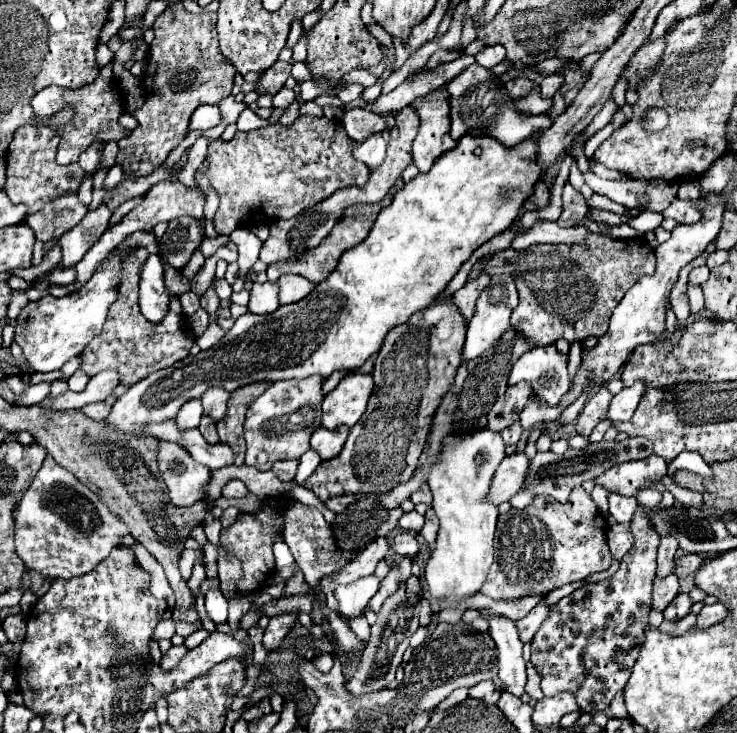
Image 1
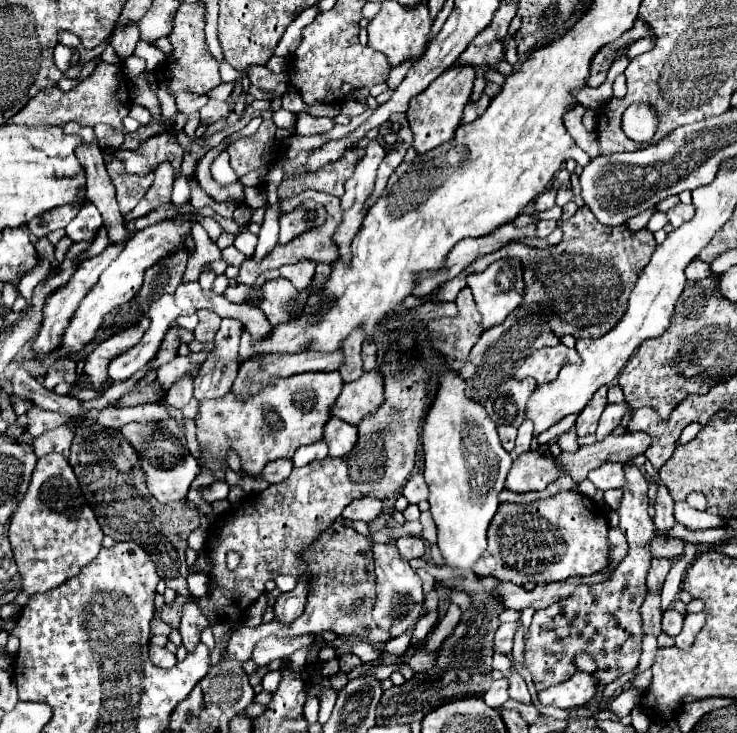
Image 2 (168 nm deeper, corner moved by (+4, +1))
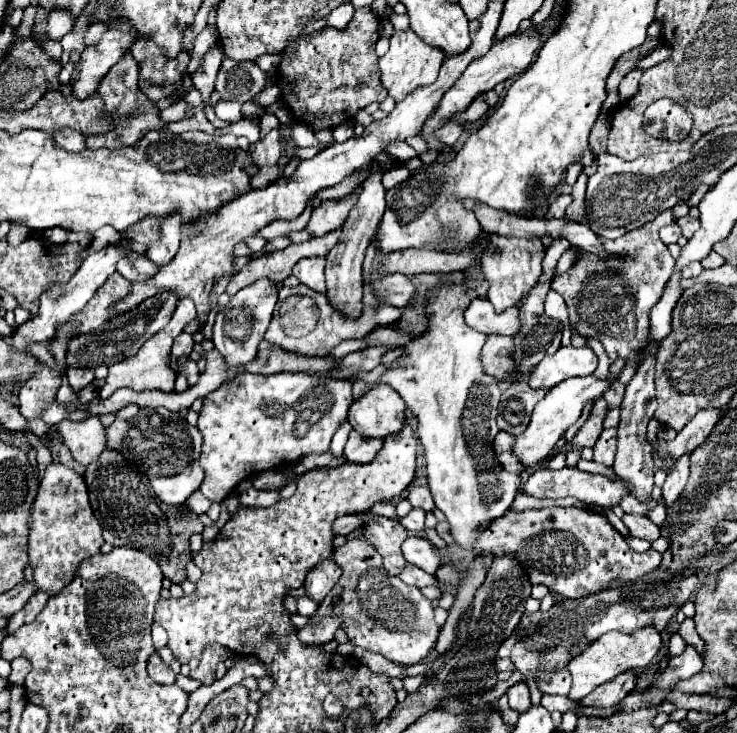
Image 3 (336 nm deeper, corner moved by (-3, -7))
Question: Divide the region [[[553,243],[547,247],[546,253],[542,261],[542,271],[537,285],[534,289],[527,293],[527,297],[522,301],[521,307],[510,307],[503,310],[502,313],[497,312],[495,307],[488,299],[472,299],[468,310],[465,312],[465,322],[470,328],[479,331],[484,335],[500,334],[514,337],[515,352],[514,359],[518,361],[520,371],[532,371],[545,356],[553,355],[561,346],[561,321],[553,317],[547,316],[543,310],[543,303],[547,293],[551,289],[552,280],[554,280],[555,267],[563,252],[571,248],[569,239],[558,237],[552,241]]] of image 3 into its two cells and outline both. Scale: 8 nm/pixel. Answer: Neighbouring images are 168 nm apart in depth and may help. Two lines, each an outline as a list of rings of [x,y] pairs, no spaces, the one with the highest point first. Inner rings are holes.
[[[558,237],[552,241],[553,243],[547,247],[546,253],[542,261],[542,271],[537,285],[534,289],[527,293],[527,297],[522,301],[519,307],[518,318],[520,321],[520,332],[514,336],[515,352],[514,359],[518,361],[520,371],[532,371],[533,367],[537,366],[545,356],[553,355],[561,346],[561,321],[553,317],[547,316],[543,310],[543,303],[547,293],[551,289],[552,280],[554,280],[555,267],[557,267],[558,260],[561,258],[563,252],[571,248],[569,239]]]
[[[472,299],[465,312],[465,322],[484,335],[500,334],[514,337],[520,332],[519,307],[497,312],[488,299]]]

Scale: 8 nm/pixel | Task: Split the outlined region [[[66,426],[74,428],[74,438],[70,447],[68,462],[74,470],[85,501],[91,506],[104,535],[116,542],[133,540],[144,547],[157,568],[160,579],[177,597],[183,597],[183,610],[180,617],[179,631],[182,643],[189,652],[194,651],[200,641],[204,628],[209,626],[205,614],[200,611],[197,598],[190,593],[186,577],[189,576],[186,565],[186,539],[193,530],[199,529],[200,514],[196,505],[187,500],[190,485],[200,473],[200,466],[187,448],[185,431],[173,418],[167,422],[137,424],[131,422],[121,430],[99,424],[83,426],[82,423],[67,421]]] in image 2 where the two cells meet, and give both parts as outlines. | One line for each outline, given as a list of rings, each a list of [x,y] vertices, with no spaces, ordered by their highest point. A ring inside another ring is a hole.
[[[173,418],[167,422],[137,424],[131,422],[121,429],[121,433],[134,446],[140,457],[140,465],[145,474],[148,491],[156,501],[169,504],[187,499],[190,485],[200,473],[200,466],[187,448],[185,431]]]
[[[67,421],[66,426],[74,428],[68,462],[74,470],[85,501],[91,506],[104,535],[116,542],[133,540],[144,547],[157,568],[160,579],[177,597],[183,597],[183,610],[179,631],[182,643],[189,652],[194,651],[204,628],[209,626],[205,614],[200,611],[197,598],[190,593],[186,577],[186,539],[193,530],[199,529],[200,514],[189,500],[184,499],[162,504],[148,491],[144,471],[141,469],[139,453],[130,444],[121,430],[99,424],[83,426],[82,423]]]

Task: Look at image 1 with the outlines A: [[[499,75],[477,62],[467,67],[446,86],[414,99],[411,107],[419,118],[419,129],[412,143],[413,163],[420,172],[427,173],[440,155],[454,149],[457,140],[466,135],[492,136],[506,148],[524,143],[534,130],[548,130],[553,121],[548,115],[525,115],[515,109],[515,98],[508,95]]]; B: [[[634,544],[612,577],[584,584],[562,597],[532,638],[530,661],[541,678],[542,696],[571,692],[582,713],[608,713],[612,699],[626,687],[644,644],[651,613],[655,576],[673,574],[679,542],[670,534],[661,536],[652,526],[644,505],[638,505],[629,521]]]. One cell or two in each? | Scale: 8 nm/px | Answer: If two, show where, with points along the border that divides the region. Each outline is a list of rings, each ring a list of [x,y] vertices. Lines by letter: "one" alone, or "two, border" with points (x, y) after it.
A: two, border (446, 86), (449, 94), (450, 108), (449, 132), (456, 140)
B: two, border (661, 536), (656, 550), (657, 575)

